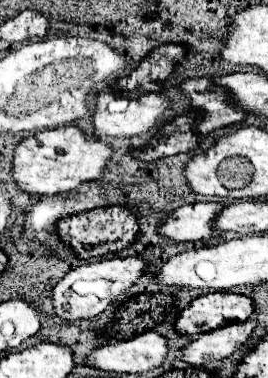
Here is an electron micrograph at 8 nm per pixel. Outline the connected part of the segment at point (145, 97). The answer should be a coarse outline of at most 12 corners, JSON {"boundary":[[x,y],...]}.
{"boundary":[[96,95],[92,135],[134,137],[158,127],[164,95]]}

